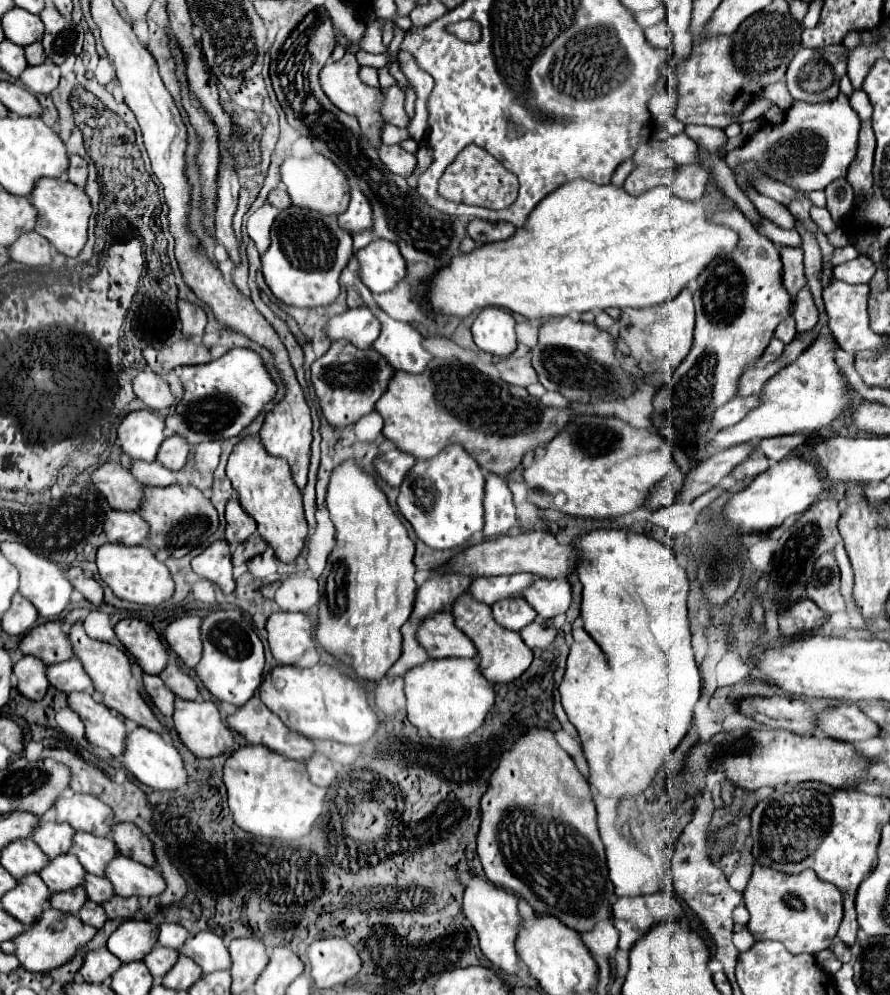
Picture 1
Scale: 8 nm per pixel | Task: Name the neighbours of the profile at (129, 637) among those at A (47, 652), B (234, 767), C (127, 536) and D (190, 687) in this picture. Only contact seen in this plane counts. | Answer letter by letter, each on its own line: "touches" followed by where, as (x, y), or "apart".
A: apart
B: apart
C: apart
D: touches (163, 668)

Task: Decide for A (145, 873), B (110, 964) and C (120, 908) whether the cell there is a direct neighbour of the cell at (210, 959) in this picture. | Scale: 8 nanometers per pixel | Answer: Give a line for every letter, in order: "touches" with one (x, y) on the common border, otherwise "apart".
A: apart
B: apart
C: apart

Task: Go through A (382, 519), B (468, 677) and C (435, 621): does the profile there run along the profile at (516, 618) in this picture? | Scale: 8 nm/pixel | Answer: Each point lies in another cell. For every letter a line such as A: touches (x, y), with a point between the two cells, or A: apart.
A: apart
B: apart
C: apart

